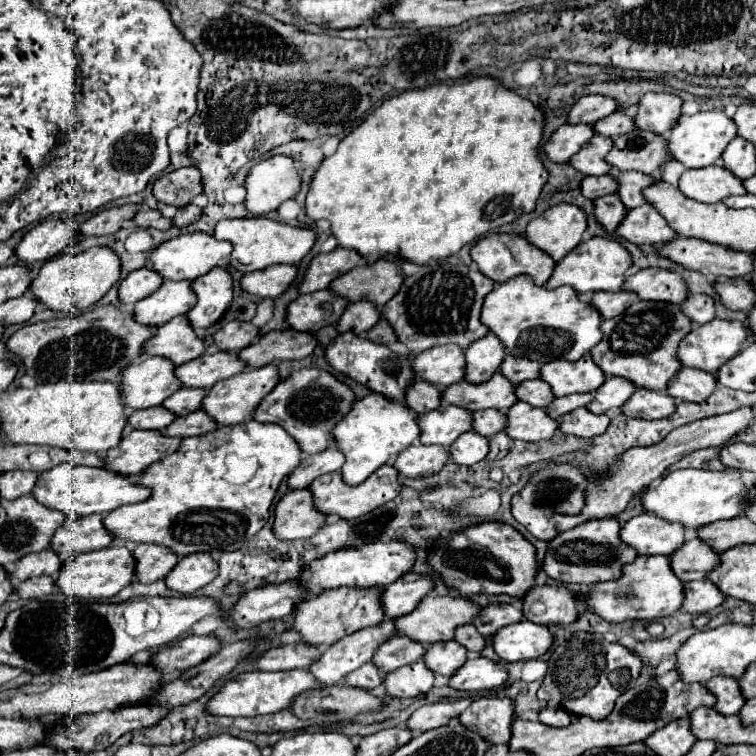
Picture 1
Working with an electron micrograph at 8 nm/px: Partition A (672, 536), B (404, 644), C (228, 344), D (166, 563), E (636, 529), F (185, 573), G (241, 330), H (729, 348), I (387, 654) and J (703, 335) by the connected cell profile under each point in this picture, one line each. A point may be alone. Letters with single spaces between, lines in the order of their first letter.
A E
B I
C G
D
F
H J

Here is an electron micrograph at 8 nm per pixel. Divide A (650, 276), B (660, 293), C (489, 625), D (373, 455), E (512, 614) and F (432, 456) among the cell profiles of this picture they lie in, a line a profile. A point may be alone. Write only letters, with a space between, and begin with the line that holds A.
A B
C E
D
F

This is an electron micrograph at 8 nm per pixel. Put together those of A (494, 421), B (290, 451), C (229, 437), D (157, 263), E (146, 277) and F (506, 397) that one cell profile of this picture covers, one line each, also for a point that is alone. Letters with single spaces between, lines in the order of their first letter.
A
B C
D
E
F

